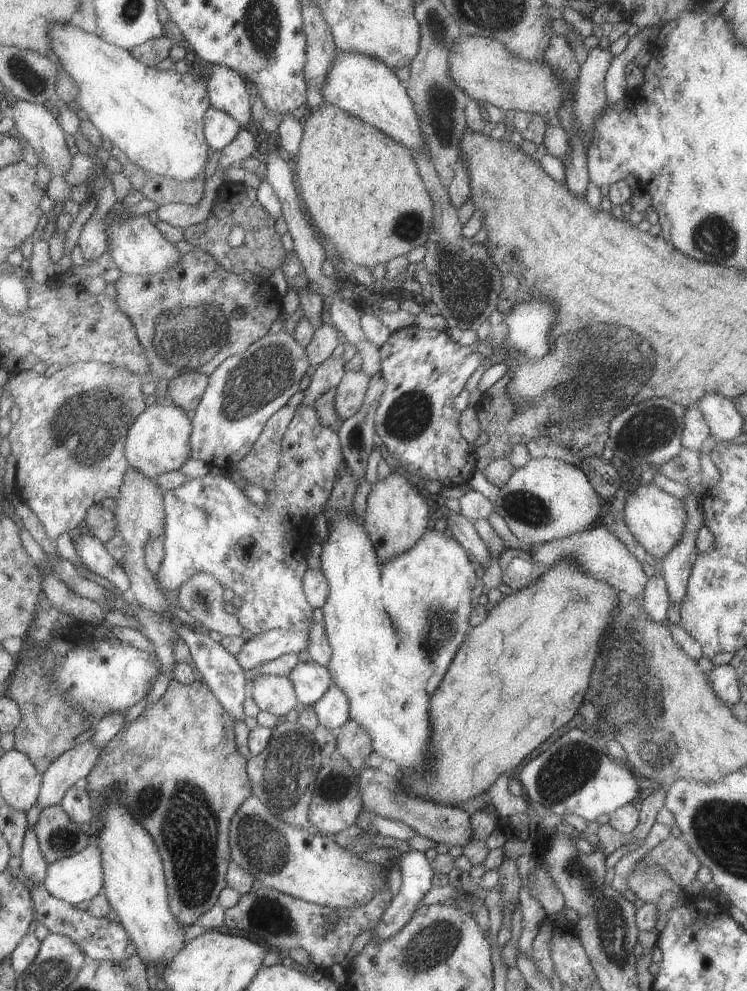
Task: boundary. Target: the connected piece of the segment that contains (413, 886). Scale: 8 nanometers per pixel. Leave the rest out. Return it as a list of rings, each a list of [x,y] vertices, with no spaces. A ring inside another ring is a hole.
[[[411,848],[401,856],[399,862],[402,886],[387,905],[379,926],[373,930],[371,940],[395,936],[412,919],[414,912],[423,904],[426,894],[433,888],[434,874],[424,852]]]

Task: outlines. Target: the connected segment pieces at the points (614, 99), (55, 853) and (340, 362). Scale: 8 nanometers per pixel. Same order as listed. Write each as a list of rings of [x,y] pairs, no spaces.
[[[655,27],[640,29],[638,34],[630,39],[626,50],[620,56],[613,58],[610,69],[605,75],[605,94],[608,103],[618,105],[626,98],[628,93],[626,67],[633,62],[633,59],[642,50],[644,45],[652,42],[648,37],[651,28]]]
[[[60,804],[42,811],[34,828],[40,851],[49,866],[89,846],[87,832],[63,812]]]
[[[332,355],[314,368],[311,372],[311,384],[305,391],[306,397],[302,404],[313,406],[322,394],[331,389],[336,390],[345,376],[345,366],[346,360],[344,360],[343,356],[335,358]]]

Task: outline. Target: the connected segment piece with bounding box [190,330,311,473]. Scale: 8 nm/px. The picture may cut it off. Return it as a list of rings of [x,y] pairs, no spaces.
[[[280,330],[268,334],[248,346],[247,350],[230,356],[209,375],[209,384],[195,409],[191,433],[191,458],[205,462],[220,473],[228,472],[253,450],[257,439],[263,434],[267,421],[283,408],[300,389],[301,379],[311,370],[307,350],[294,338],[292,333]]]

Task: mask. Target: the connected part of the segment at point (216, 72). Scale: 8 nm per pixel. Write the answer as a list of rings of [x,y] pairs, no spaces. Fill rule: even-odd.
[[[223,65],[212,66],[206,80],[211,107],[230,114],[241,129],[247,129],[252,120],[248,81]]]

